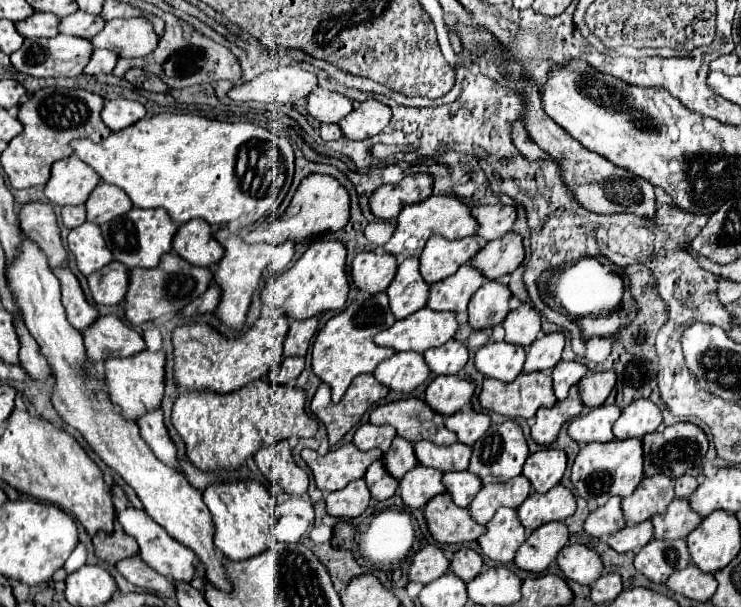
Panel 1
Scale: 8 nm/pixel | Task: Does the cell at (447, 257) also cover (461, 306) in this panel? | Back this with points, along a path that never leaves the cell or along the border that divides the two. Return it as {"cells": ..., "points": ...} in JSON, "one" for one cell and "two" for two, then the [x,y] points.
{"cells":"two","points":[[430,285],[443,281],[451,276],[451,274],[455,274],[461,266],[470,263]]}

